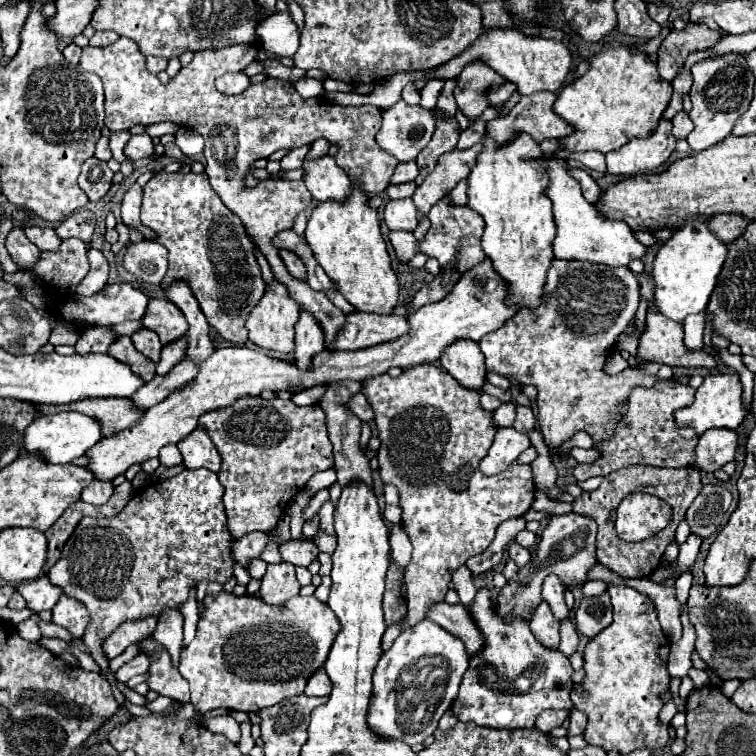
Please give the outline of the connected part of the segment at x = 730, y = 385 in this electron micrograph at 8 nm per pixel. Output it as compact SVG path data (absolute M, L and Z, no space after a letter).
M718 373L718 375L708 375L704 379L704 383L696 391L694 403L676 411L674 421L678 427L692 427L696 435L702 435L712 427L738 429L744 417L746 417L746 409L742 407L742 385L738 373Z

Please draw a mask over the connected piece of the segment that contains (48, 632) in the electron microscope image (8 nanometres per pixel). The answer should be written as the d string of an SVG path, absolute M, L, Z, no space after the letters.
M38 621L38 625L40 625L40 631L42 631L42 635L44 637L60 637L60 639L64 639L64 641L70 641L72 639L72 635L66 631L66 629L62 629L62 627L58 627L56 623L50 623L50 621Z

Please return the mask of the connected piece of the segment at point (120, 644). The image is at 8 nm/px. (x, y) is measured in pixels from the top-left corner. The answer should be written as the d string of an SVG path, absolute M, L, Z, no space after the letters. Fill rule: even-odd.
M146 617L146 619L138 619L138 621L126 621L122 623L104 643L104 653L108 659L118 657L128 645L138 643L144 637L150 637L156 629L156 617Z

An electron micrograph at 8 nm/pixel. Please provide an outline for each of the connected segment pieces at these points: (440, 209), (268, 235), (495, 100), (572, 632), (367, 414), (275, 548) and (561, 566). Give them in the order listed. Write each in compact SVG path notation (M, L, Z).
M448 193L448 195L444 195L444 199L440 199L440 203L436 203L432 207L432 211L428 213L428 219L430 219L432 225L430 225L430 231L424 237L424 241L418 242L411 232L392 231L388 235L390 243L394 245L396 255L398 255L400 261L408 261L416 251L422 251L428 257L436 257L442 267L456 259L458 261L456 269L460 273L464 273L464 271L472 269L474 265L478 265L480 261L484 261L486 255L484 255L482 247L480 247L480 237L482 237L482 231L484 231L484 221L480 219L480 215L476 215L476 211L468 209L466 205L454 205L452 199L450 199L450 193Z
M120 37L116 43L112 43L108 47L100 47L100 49L98 47L86 47L86 49L82 49L80 67L90 71L90 73L96 73L102 79L102 83L104 83L104 93L106 93L106 127L110 131L130 129L130 127L134 127L138 123L152 125L152 123L160 123L160 121L172 121L172 123L178 123L178 125L184 125L184 127L192 127L194 131L198 131L204 137L204 143L206 143L204 145L206 175L210 177L212 189L220 195L220 199L226 203L226 207L230 211L234 211L242 219L248 235L254 237L254 243L266 255L266 259L268 259L268 263L270 263L270 267L274 271L274 277L288 287L288 291L292 293L292 299L302 309L310 311L320 321L320 325L324 329L324 335L326 335L326 347L328 347L328 343L336 337L338 329L344 325L344 317L346 315L324 293L312 291L308 287L308 283L302 283L302 281L290 277L286 267L284 267L284 263L282 263L282 259L280 259L280 255L278 255L278 249L272 245L272 237L278 231L282 231L282 229L292 229L294 217L300 211L304 211L304 209L308 209L312 205L312 197L310 197L310 193L308 193L303 180L290 181L279 179L275 181L271 179L271 181L260 181L256 187L248 189L242 183L244 175L252 167L254 159L268 159L278 149L296 149L296 147L314 143L316 139L324 137L330 143L338 143L340 149L336 153L336 163L344 169L347 175L350 175L350 179L360 179L362 189L366 193L380 195L388 187L388 181L390 181L398 161L396 161L396 157L392 157L384 149L380 149L380 145L374 139L376 131L380 129L380 119L382 119L382 111L378 107L374 107L374 105L346 107L346 105L336 105L332 101L326 101L322 97L302 99L292 85L286 85L284 81L278 81L278 79L276 81L274 79L266 79L260 85L250 85L246 91L242 91L236 97L220 95L218 89L214 87L214 79L227 72L243 71L251 62L257 59L257 54L258 47L254 47L254 45L230 45L230 47L224 47L220 51L198 51L198 53L194 53L194 59L186 67L182 67L178 71L176 77L172 77L166 85L162 85L160 79L146 69L144 55L136 47L136 43L132 39L128 39L128 37Z
M504 83L502 87L496 87L496 91L490 91L492 95L488 95L490 105L492 105L492 107L502 107L502 103L504 103L514 91L516 91L516 85L512 85L512 83Z
M563 620L560 622L560 644L558 649L560 649L566 657L570 657L577 651L580 642L580 636L573 626L570 620Z
M362 393L354 395L354 397L348 401L348 409L350 409L356 417L360 417L362 421L370 421L374 419L374 412L371 406L368 405L368 399L366 399Z
M271 529L267 532L269 540L261 555L261 559L263 559L267 564L283 562L283 559L280 557L279 546L276 544L274 538L274 532L275 529Z
M566 513L566 515L552 515L546 529L540 535L540 543L536 549L536 559L532 559L526 567L518 571L518 575L504 585L496 599L496 611L502 617L508 615L520 615L524 619L532 617L532 611L536 605L542 601L542 581L546 575L556 573L566 587L574 583L584 583L586 581L586 571L596 563L596 521L576 515L576 513Z

